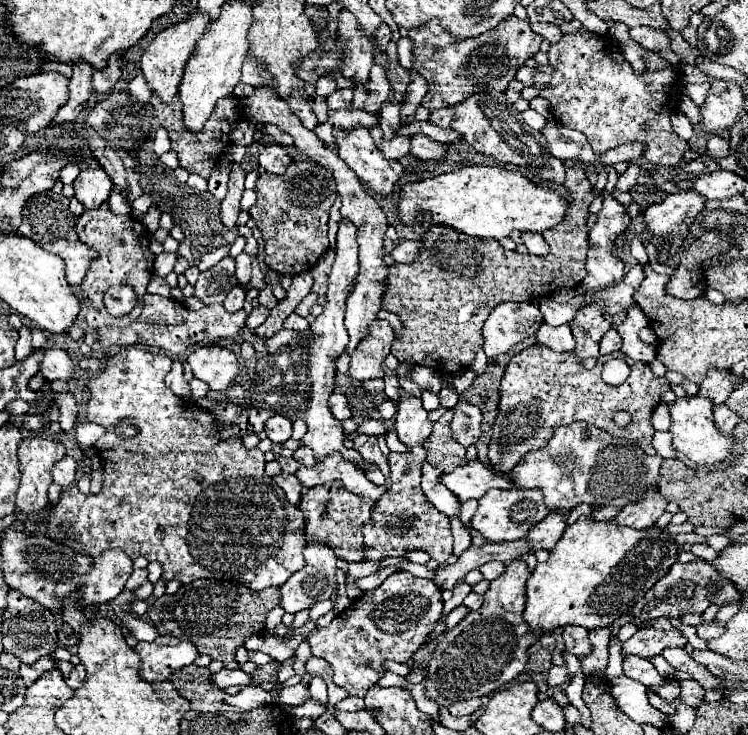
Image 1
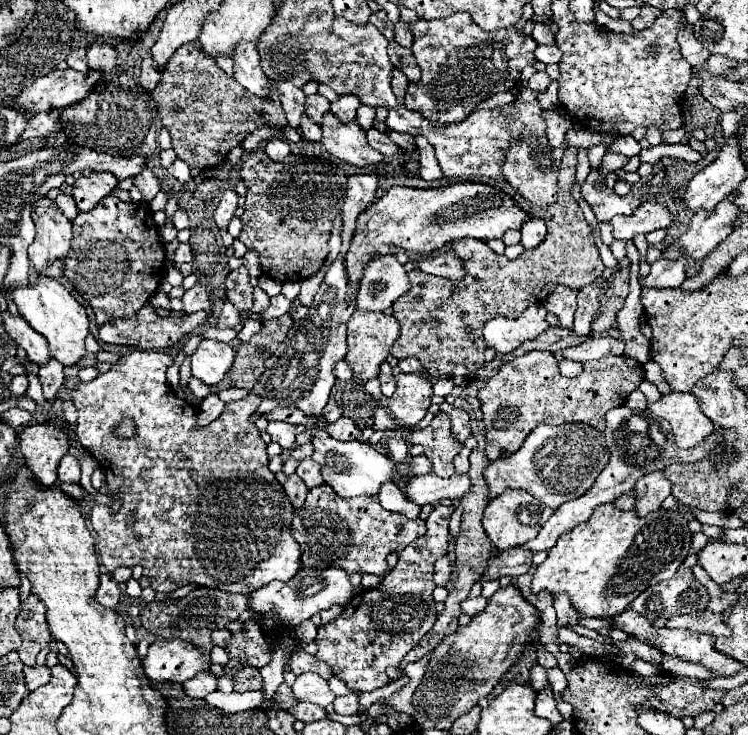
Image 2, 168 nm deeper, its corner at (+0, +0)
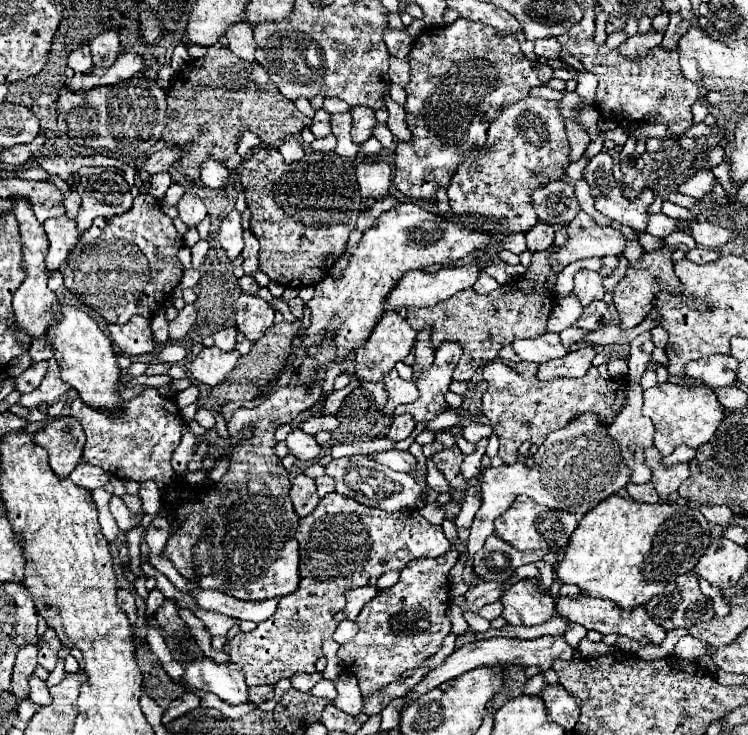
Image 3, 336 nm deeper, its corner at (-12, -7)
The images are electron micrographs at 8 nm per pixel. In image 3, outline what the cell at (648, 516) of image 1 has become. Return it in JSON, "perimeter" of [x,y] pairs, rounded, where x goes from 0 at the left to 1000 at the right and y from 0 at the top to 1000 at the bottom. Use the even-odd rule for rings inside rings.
{"perimeter":[[[869,610],[864,615],[866,631],[872,637],[872,659],[882,675],[885,683],[893,683],[893,675],[909,664],[909,659],[920,650],[920,631],[904,631],[898,637],[885,634],[885,620],[877,610]]]}

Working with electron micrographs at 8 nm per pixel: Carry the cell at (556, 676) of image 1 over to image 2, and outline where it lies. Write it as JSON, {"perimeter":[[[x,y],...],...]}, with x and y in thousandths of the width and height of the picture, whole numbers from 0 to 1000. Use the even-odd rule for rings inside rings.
{"perimeter":[[[714,905],[709,913],[709,935],[714,940],[722,940],[727,935],[733,935],[733,924],[730,924],[730,910],[725,905]]]}

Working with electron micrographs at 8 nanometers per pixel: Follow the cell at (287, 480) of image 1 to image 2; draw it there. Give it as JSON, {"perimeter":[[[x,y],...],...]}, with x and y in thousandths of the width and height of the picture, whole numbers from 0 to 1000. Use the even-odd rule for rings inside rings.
{"perimeter":[[[377,641],[369,644],[369,652],[372,652],[374,660],[380,663],[380,668],[382,668],[388,684],[390,684],[393,690],[404,690],[406,682],[409,682],[409,671],[412,671],[406,654],[404,654],[396,644],[382,646],[382,644],[377,644]]]}

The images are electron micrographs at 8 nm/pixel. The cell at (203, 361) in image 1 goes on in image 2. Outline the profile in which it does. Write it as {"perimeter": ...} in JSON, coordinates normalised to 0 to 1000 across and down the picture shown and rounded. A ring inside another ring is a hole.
{"perimeter":[[[270,461],[257,483],[257,510],[275,524],[289,524],[299,516],[313,491],[313,475],[305,467]]]}

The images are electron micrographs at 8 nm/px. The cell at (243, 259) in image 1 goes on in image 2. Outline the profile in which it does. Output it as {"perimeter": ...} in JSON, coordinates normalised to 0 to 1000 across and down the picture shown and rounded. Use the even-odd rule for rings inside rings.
{"perimeter":[[[326,363],[307,369],[302,377],[302,407],[318,420],[321,431],[337,426],[337,388]]]}

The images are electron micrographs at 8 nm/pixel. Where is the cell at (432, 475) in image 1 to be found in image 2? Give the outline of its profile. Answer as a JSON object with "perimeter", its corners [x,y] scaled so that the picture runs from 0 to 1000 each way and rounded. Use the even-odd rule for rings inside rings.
{"perimeter":[[[559,619],[559,622],[551,622],[545,638],[548,638],[551,646],[567,646],[567,644],[578,641],[578,633],[575,633],[575,627],[572,627],[570,619]]]}

